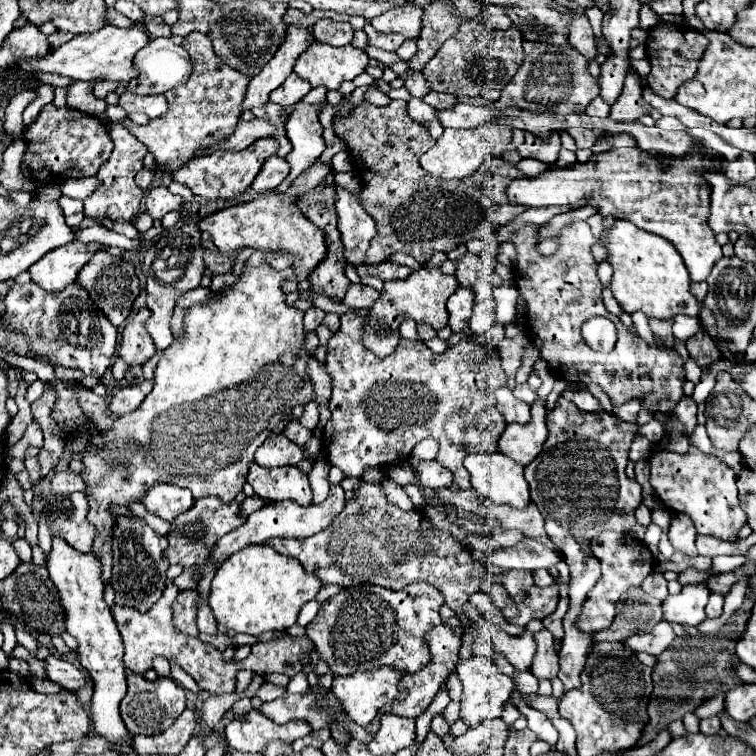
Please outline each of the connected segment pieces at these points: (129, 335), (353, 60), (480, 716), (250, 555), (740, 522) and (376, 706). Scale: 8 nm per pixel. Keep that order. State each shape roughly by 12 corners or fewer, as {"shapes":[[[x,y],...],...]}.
{"shapes":[[[144,306],[124,326],[120,356],[144,364],[156,350]],[[310,44],[294,72],[338,90],[368,66],[354,46]],[[480,656],[460,662],[460,718],[500,718],[512,678]],[[266,544],[234,552],[212,580],[222,626],[288,630],[322,582]],[[690,446],[658,448],[650,484],[698,534],[738,540],[736,474]],[[374,668],[334,676],[332,692],[348,716],[368,726],[402,700],[406,672]]]}

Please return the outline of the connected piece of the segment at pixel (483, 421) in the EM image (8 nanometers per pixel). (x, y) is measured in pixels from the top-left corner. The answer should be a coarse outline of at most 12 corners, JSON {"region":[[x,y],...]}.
{"region":[[366,316],[328,342],[324,450],[346,478],[426,436],[460,488],[506,426],[500,356],[400,338],[378,358]]}

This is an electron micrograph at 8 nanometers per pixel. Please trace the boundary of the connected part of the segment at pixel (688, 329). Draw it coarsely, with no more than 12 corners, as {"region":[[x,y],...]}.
{"region":[[674,318],[674,338],[686,342],[700,330],[698,318]]}

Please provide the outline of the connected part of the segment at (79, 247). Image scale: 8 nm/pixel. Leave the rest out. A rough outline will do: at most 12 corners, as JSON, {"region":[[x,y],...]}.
{"region":[[70,242],[42,256],[28,272],[40,288],[58,292],[78,278],[98,250],[123,248]]}

